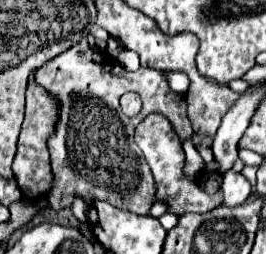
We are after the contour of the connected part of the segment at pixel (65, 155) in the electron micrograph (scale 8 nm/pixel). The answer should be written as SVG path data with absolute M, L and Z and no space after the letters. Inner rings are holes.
M87 39L75 43L75 47L69 47L69 51L63 51L39 67L35 71L35 83L59 101L59 123L55 125L55 135L47 141L55 179L47 193L49 205L59 211L71 207L75 193L81 197L91 193L97 201L107 201L113 207L147 215L155 199L155 181L147 161L133 141L133 129L147 115L161 113L171 121L181 141L191 137L193 129L187 119L185 95L169 89L163 71L151 67L127 71L105 51L93 51ZM129 91L139 93L143 101L143 109L135 117L125 117L119 105L121 95Z

